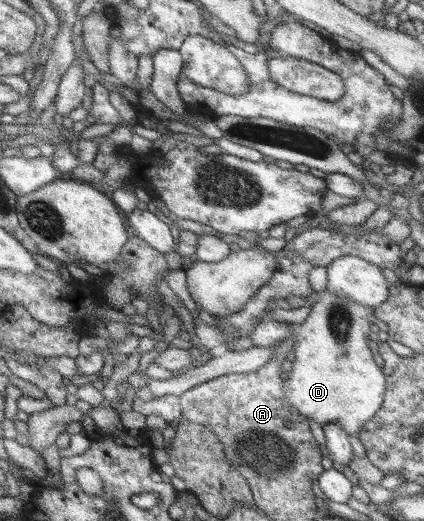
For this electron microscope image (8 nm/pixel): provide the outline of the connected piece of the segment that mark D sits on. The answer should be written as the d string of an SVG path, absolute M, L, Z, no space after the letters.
M324 290L320 293L318 301L314 306L312 306L312 310L308 314L306 320L298 325L295 324L295 342L293 345L293 352L296 356L294 361L292 361L292 370L289 371L289 377L287 380L284 380L283 383L283 396L286 398L287 403L291 405L300 415L308 419L312 419L312 421L316 421L316 423L320 423L320 425L324 426L327 423L335 423L338 427L341 427L348 435L352 435L352 437L359 437L359 431L366 425L366 422L379 410L381 403L383 402L383 395L386 391L386 376L383 372L383 369L380 369L378 365L374 362L374 346L369 341L370 325L375 323L375 314L374 309L370 307L364 307L359 303L354 303L347 299L347 297L334 297L329 291Z

